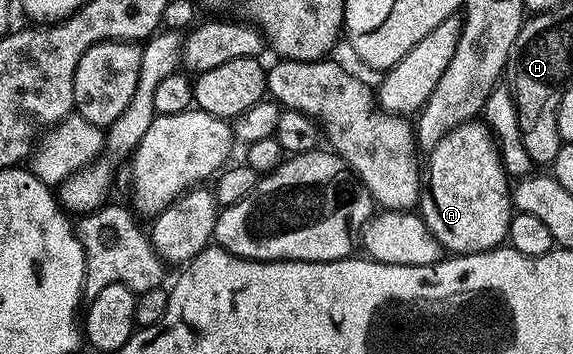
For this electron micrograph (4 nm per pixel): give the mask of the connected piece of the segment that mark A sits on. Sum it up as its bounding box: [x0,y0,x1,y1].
[418,119,513,255]

